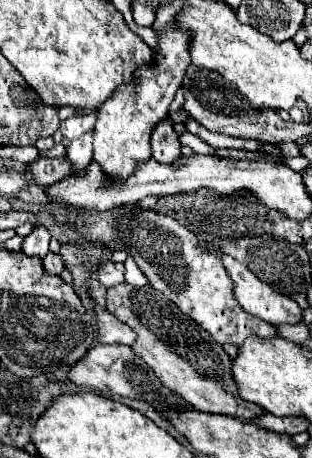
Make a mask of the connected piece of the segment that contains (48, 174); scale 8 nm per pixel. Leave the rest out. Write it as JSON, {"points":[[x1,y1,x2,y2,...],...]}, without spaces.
{"points":[[37,157,33,163,27,165,27,169,29,169,31,177,45,187,55,183,55,179,63,179,73,173,73,165,67,157,57,157,57,159]]}

